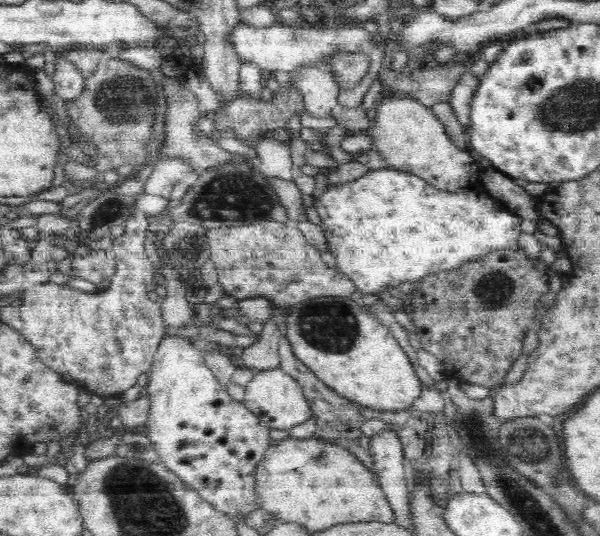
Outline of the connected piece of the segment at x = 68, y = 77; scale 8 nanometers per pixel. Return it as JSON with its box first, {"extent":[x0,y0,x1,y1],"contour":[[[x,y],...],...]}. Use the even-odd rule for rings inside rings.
{"extent":[54,52,84,103],"contour":[[[67,52],[54,55],[54,92],[66,103],[75,100],[84,89],[84,76],[67,59]]]}

